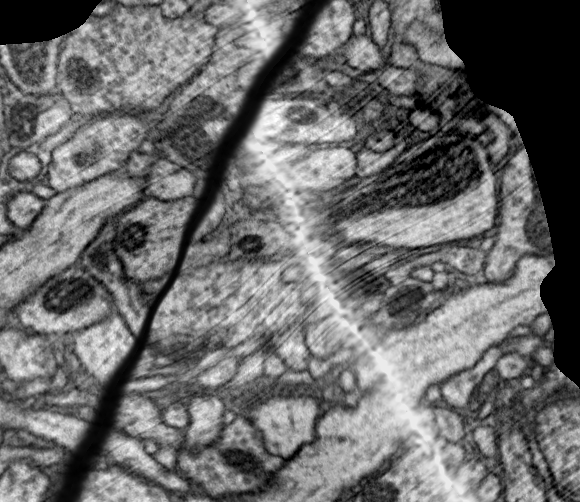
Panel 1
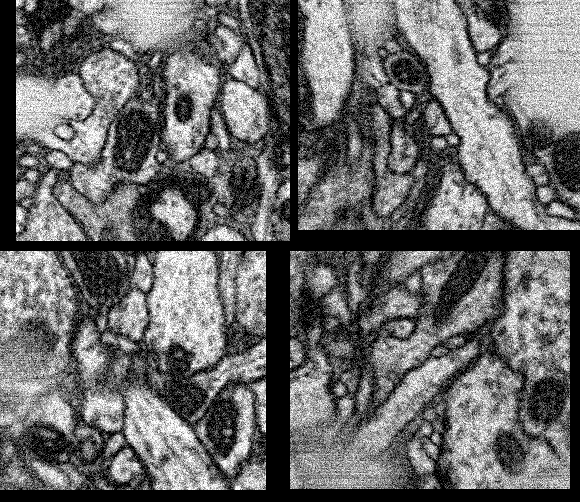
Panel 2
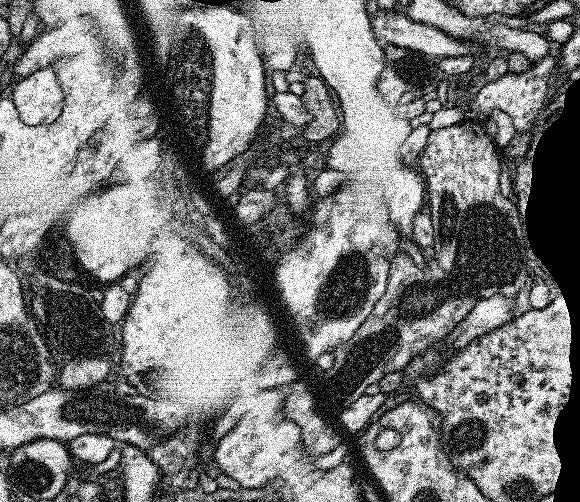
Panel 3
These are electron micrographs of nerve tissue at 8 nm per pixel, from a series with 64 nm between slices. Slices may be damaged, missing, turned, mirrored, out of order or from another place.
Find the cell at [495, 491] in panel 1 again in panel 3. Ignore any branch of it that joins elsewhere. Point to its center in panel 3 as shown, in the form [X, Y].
[518, 65]

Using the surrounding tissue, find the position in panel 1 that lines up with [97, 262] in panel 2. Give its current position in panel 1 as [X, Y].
[191, 135]

